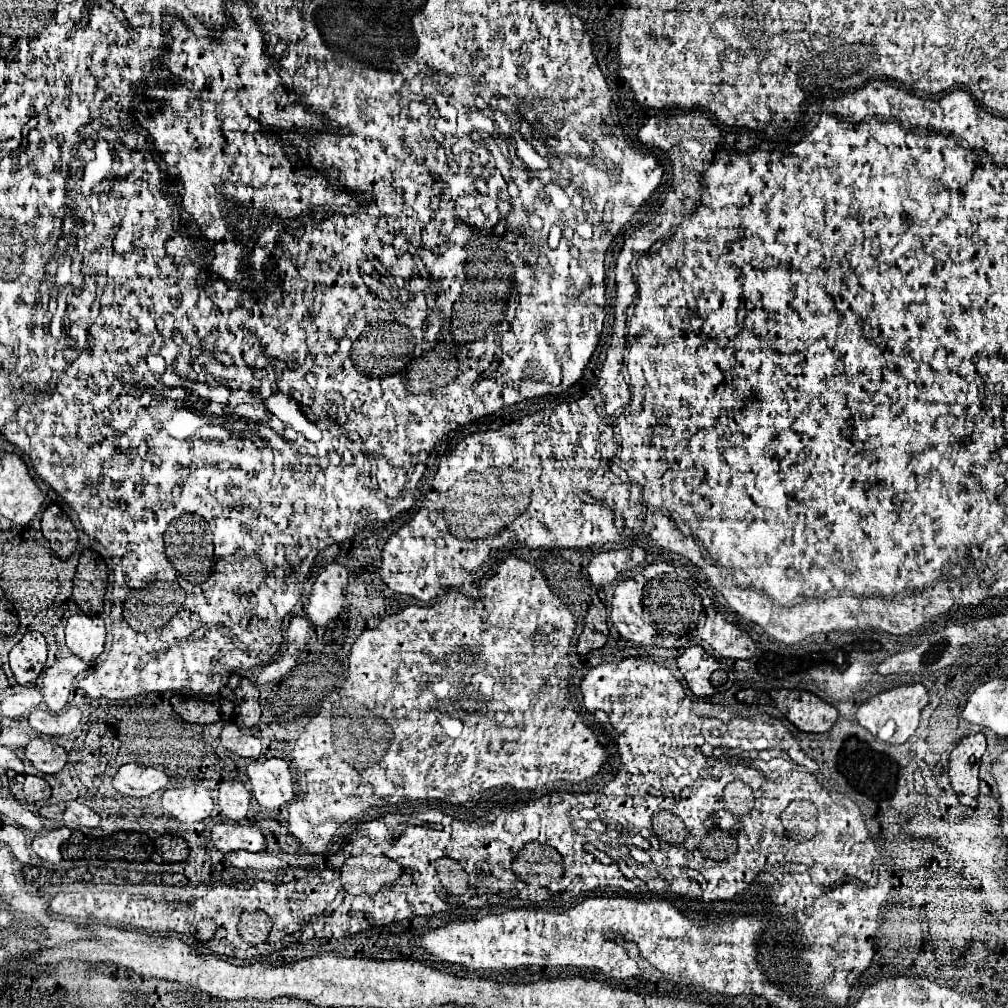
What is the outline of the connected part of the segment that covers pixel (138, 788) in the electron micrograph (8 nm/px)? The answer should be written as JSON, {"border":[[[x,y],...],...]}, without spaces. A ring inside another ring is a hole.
{"border":[[[137,763],[123,765],[113,777],[113,787],[129,797],[149,797],[155,791],[165,789],[167,783],[169,777],[163,771]]]}

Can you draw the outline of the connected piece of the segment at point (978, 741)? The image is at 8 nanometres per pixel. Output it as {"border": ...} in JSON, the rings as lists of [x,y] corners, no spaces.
{"border":[[[975,733],[963,737],[949,755],[949,779],[963,805],[977,805],[977,785],[979,785],[979,761],[985,753],[985,735]]]}

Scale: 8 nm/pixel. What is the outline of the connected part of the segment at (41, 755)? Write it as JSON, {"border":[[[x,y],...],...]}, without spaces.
{"border":[[[43,739],[29,741],[29,745],[25,747],[25,757],[33,763],[33,767],[37,767],[45,775],[53,775],[61,771],[63,765],[67,763],[65,749],[61,745]]]}

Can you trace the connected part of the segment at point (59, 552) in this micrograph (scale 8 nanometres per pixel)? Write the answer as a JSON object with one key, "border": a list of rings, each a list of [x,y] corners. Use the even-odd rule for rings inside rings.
{"border":[[[47,505],[41,517],[41,531],[59,559],[67,559],[77,547],[77,531],[61,505]]]}

